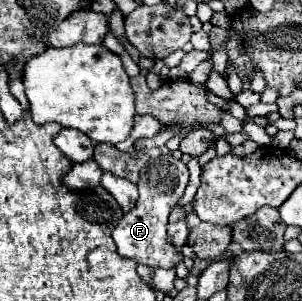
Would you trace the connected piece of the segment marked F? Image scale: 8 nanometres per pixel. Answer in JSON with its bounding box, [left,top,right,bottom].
[113,156,189,268]

